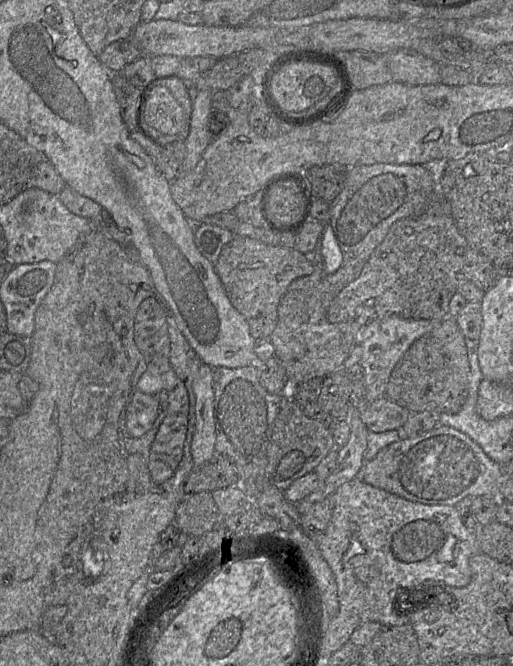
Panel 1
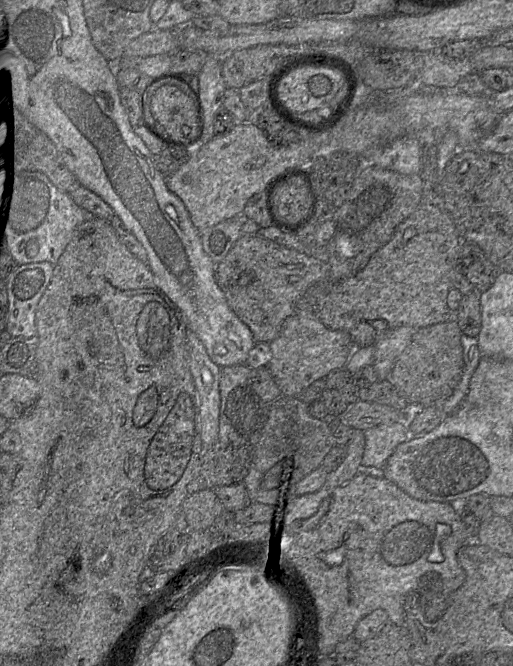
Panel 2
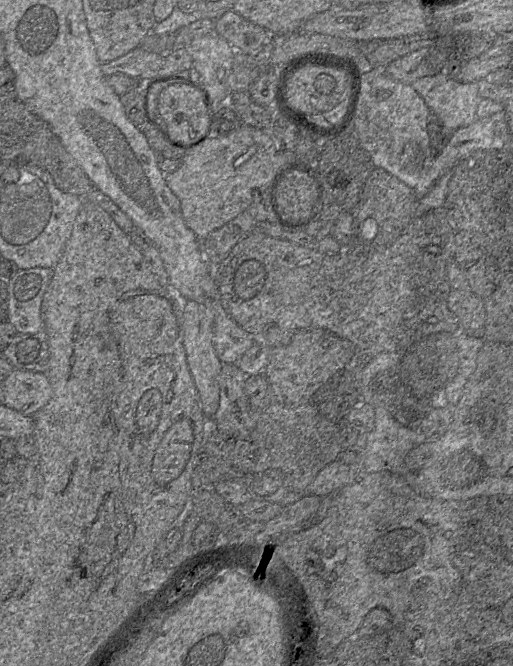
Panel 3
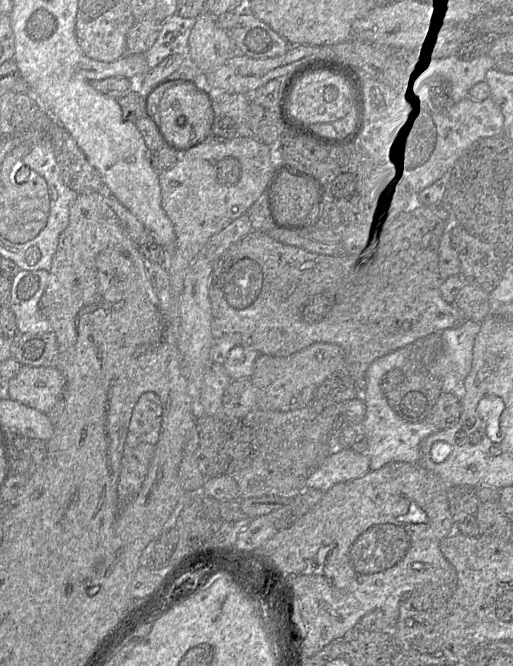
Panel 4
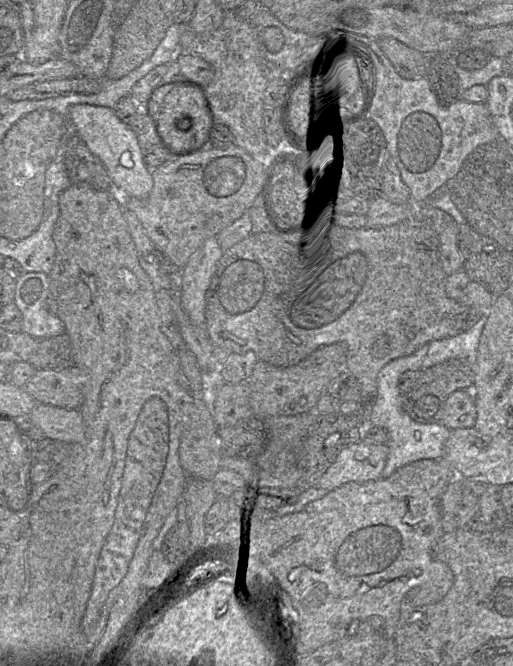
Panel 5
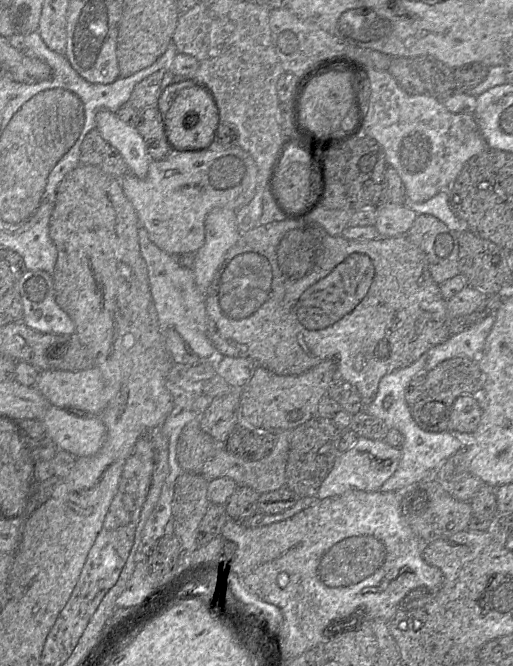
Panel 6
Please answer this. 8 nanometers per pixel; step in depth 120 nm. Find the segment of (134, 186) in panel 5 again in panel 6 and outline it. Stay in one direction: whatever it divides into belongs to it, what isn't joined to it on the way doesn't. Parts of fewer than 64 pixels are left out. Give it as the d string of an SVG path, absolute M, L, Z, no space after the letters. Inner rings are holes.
M100 110L96 115L96 130L121 154L131 174L140 179L146 177L151 159L135 127L121 121L116 113Z

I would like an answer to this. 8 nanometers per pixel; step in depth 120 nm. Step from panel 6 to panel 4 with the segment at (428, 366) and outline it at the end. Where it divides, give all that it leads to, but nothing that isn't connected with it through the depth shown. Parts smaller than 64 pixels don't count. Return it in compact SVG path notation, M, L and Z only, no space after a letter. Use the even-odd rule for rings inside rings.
M466 320L461 326L441 333L445 352L427 371L442 382L443 393L453 393L463 399L464 381L472 368L474 343L480 327L481 323Z

